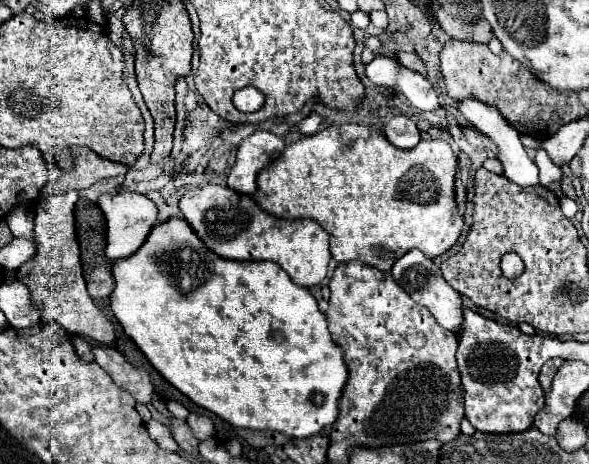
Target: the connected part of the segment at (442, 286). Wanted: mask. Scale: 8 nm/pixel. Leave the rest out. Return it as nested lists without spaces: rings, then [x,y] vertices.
[[[418,249],[408,251],[402,259],[398,259],[392,267],[392,277],[396,279],[396,283],[420,305],[424,305],[436,319],[436,323],[440,323],[440,327],[460,333],[462,331],[462,323],[464,323],[464,313],[462,313],[462,295],[452,289],[446,279],[440,273],[440,267],[430,261],[426,255],[422,255]]]

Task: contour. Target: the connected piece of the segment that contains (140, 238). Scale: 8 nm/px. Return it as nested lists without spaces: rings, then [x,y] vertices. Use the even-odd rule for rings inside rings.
[[[124,191],[118,195],[102,195],[98,205],[106,217],[106,257],[110,261],[130,257],[132,251],[138,251],[138,247],[146,241],[146,235],[150,235],[158,219],[158,207],[146,195],[134,191]]]

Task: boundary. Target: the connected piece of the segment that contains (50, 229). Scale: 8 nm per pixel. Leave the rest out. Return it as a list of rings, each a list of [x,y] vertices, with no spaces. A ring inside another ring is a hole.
[[[66,191],[50,197],[38,207],[34,217],[34,237],[38,241],[38,253],[32,261],[18,269],[18,279],[28,287],[30,301],[42,307],[42,321],[58,323],[70,335],[82,335],[100,345],[110,345],[114,341],[114,327],[106,315],[94,305],[86,291],[86,281],[80,265],[80,249],[76,241],[74,227],[74,205],[78,201],[78,191]]]

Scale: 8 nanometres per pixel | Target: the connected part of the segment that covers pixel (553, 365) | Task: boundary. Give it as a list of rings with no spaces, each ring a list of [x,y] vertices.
[[[554,358],[548,360],[544,367],[542,367],[542,371],[540,371],[540,385],[542,385],[542,389],[548,393],[550,391],[550,385],[552,385],[552,379],[554,379],[554,375],[556,375],[556,371],[558,371],[559,367],[564,361],[560,358]]]

